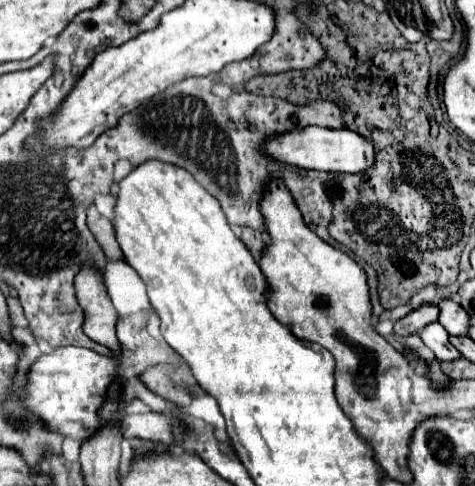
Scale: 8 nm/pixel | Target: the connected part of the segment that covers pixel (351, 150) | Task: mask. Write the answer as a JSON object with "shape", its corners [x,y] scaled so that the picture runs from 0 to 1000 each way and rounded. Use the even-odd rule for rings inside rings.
{"shape":[[[644,261],[602,270],[598,278],[568,282],[560,294],[560,315],[585,331],[611,335],[632,348],[665,348],[691,356],[762,356],[783,344],[792,327],[792,311],[783,302],[783,286],[766,286],[762,278],[737,265],[678,265],[678,261]]]}

